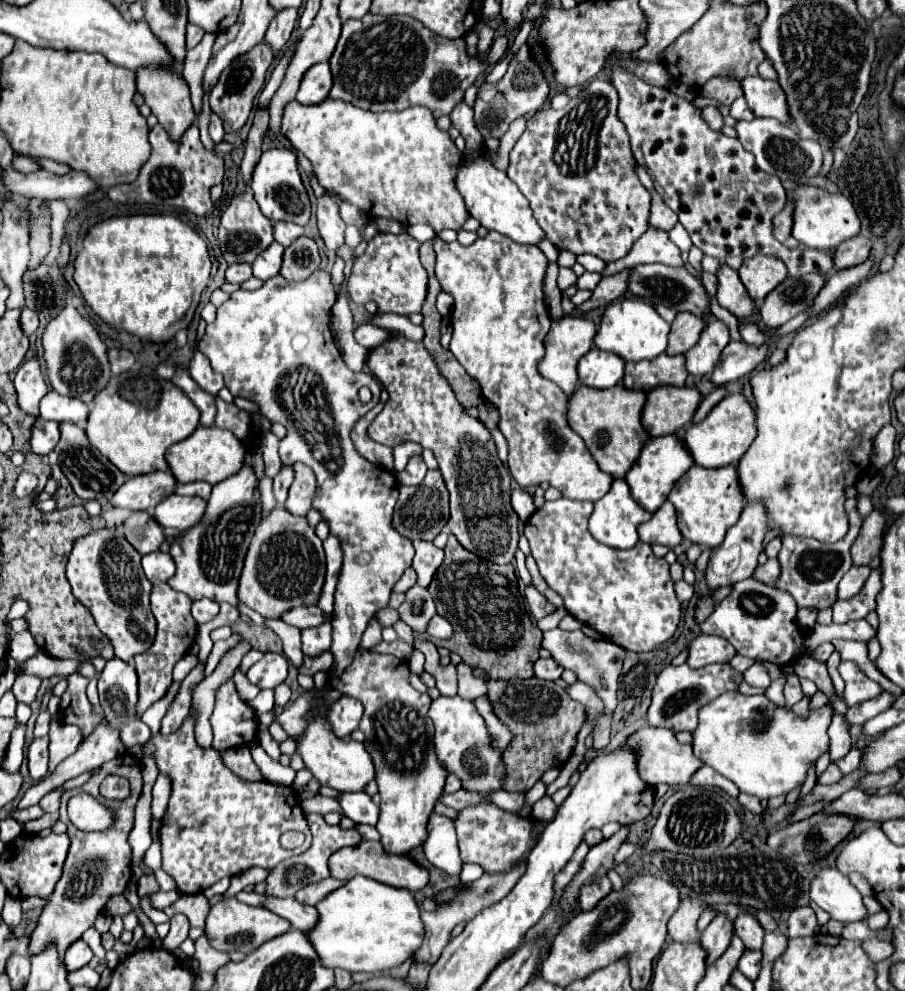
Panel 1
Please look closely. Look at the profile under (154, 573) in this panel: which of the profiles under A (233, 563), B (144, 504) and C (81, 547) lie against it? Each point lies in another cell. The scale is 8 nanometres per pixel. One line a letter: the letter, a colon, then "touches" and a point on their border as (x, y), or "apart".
A: touches (175, 567)
B: apart
C: touches (144, 573)

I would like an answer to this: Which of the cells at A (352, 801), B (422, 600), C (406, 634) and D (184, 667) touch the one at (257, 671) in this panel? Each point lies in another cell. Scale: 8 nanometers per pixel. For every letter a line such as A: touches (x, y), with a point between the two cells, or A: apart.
A: apart
B: apart
C: apart
D: apart

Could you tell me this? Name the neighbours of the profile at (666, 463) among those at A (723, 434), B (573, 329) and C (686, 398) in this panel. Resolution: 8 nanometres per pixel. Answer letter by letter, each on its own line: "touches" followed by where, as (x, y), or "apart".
A: touches (687, 449)
B: apart
C: touches (664, 435)

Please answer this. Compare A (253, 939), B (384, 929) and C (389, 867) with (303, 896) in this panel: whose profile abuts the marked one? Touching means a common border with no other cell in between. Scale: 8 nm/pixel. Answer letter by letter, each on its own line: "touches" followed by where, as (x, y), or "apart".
A: apart
B: touches (330, 893)
C: touches (337, 878)

